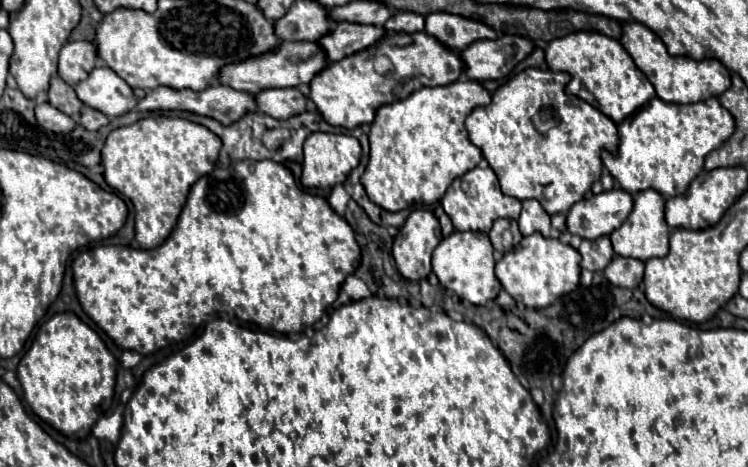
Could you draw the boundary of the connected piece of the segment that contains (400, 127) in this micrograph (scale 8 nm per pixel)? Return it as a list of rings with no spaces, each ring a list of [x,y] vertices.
[[[456,80],[446,86],[434,86],[434,88],[420,88],[412,92],[408,98],[396,100],[392,104],[384,104],[378,108],[376,118],[370,126],[370,158],[368,166],[362,174],[362,186],[372,202],[382,206],[388,212],[398,212],[412,202],[424,202],[434,204],[440,198],[444,198],[448,186],[464,176],[468,170],[476,168],[482,160],[480,148],[468,142],[468,134],[464,128],[466,116],[476,106],[488,106],[490,92],[476,80]]]

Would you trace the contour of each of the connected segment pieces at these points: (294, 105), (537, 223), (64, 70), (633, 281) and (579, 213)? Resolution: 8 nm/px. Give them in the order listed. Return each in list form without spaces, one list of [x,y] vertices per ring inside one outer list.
[[[268,88],[254,96],[258,110],[272,118],[284,120],[306,110],[308,98],[304,88]]]
[[[522,200],[522,214],[518,218],[520,232],[524,236],[530,236],[534,232],[540,232],[542,236],[550,236],[550,216],[536,200]]]
[[[66,42],[60,50],[58,76],[70,86],[82,82],[96,66],[96,48],[92,42]]]
[[[614,256],[612,262],[606,266],[604,276],[622,288],[636,288],[644,278],[644,262],[636,258],[622,258]]]
[[[622,188],[582,198],[566,214],[566,230],[580,238],[592,240],[616,230],[632,210],[632,194]]]

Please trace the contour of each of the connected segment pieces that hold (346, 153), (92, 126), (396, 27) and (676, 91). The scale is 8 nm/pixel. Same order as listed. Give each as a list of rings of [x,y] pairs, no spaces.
[[[314,132],[304,142],[304,162],[302,162],[302,186],[306,188],[332,188],[338,182],[344,182],[360,162],[360,142],[354,136],[346,134],[326,134]]]
[[[84,106],[84,110],[80,110],[80,120],[78,120],[78,126],[86,128],[86,130],[98,130],[100,126],[108,124],[108,118],[98,112],[98,110],[92,110],[88,106]]]
[[[396,12],[386,24],[384,28],[388,32],[406,32],[406,34],[414,34],[414,32],[422,32],[424,30],[424,16],[416,14],[416,12]]]
[[[624,22],[620,44],[632,56],[636,66],[648,76],[658,98],[664,102],[700,102],[704,98],[720,96],[730,86],[730,72],[716,58],[694,60],[688,56],[670,56],[664,42],[640,22]]]

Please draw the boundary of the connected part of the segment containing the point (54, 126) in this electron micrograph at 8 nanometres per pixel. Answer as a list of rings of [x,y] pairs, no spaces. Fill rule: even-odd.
[[[48,102],[36,104],[36,122],[40,122],[40,126],[42,126],[44,130],[52,130],[52,132],[56,132],[56,134],[60,134],[60,132],[70,132],[70,130],[76,126],[76,122],[74,122],[70,116],[66,116],[66,114],[60,112],[60,110],[56,110],[56,108],[50,106]]]

